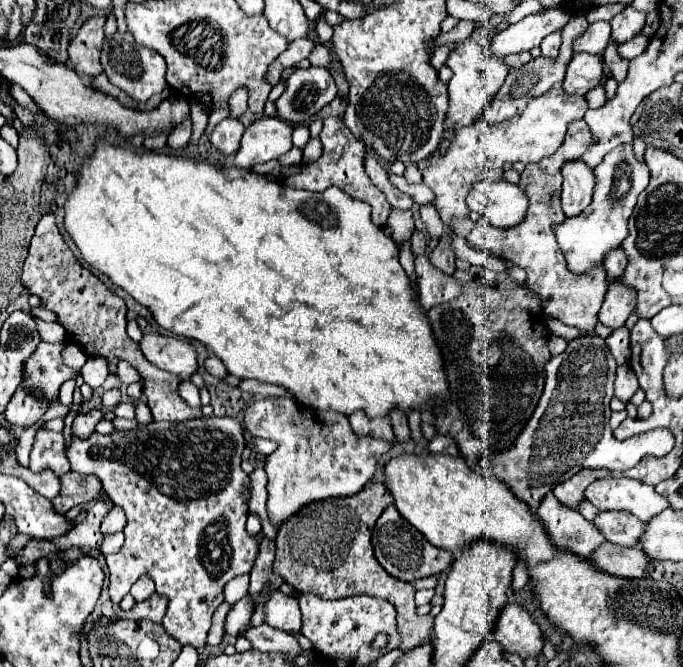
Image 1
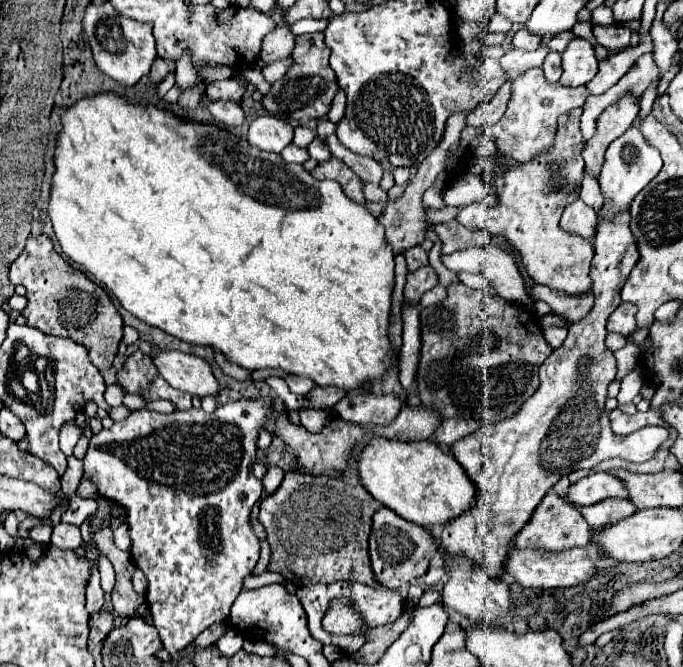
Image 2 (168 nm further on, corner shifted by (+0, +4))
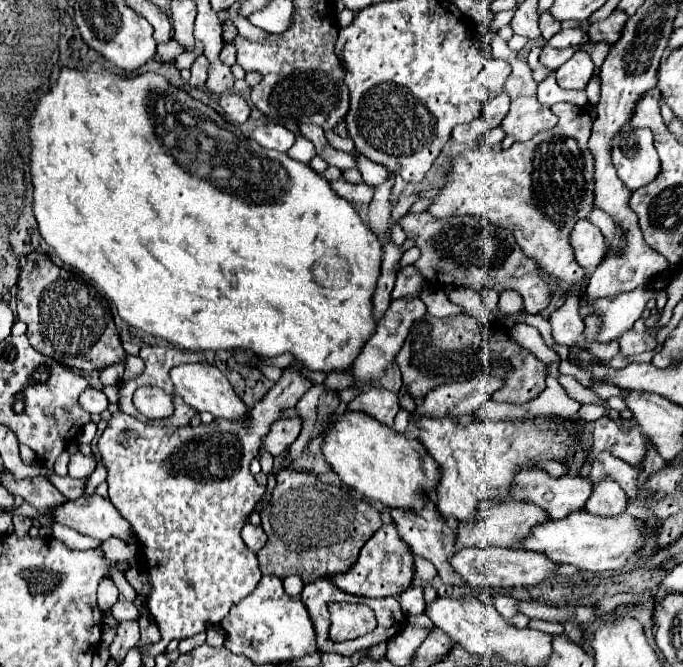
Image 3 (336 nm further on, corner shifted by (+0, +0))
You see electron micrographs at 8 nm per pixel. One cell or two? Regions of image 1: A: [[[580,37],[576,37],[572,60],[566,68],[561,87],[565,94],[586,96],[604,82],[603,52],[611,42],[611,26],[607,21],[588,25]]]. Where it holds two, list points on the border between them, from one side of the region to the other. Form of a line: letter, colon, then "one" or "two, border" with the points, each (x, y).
A: two, border (574, 53), (584, 51), (601, 55)

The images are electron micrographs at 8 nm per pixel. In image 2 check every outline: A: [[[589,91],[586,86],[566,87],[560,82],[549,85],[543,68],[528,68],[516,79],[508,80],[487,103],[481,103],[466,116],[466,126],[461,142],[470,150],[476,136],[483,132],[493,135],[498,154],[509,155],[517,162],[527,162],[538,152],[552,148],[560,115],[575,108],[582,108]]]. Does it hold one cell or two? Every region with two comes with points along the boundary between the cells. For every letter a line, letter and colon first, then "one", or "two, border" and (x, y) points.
A: two, border (511, 80), (510, 96), (505, 111), (499, 119), (486, 127), (466, 126)

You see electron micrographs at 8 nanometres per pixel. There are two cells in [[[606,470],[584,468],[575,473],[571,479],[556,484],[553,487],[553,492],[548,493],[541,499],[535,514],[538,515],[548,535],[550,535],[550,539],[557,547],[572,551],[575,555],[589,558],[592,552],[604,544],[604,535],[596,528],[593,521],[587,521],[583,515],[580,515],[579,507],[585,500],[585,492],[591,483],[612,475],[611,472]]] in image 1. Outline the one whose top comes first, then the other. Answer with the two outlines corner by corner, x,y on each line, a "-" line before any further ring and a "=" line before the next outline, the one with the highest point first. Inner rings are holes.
584,468
575,473
571,479
556,484
553,487
553,495
565,510
579,510
581,503
585,500
585,492
590,484
612,475
611,472
606,470
=
553,492
545,495
535,512
557,547
589,558
604,544
605,537
593,521
587,521
579,510
565,510

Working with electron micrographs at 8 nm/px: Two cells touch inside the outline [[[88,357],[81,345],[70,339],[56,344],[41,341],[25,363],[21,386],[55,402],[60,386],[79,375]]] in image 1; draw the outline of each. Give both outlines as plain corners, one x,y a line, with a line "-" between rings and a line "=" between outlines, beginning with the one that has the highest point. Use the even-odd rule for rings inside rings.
67,340
64,344
63,351
61,351
61,358
63,363
71,369
80,371
86,361
88,361
89,355
85,353
81,345
75,343
75,341
=
41,341
36,351
24,367
24,378
21,386
39,392
49,400
58,399
60,386
68,379
74,379
80,371
71,369
63,363
61,351
63,343
45,343

